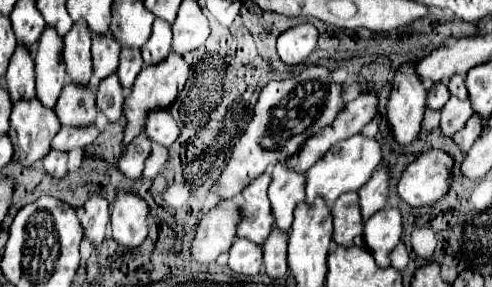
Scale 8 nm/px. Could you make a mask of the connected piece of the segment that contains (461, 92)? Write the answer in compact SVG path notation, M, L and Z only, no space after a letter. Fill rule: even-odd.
M451 76L449 80L449 92L461 100L467 100L467 86L465 86L465 76Z

